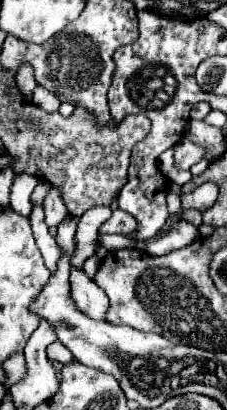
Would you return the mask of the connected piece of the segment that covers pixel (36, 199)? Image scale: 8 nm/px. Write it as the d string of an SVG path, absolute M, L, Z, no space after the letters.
M40 181L31 195L32 204L43 206L43 200L45 199L50 187L51 185L48 182Z

